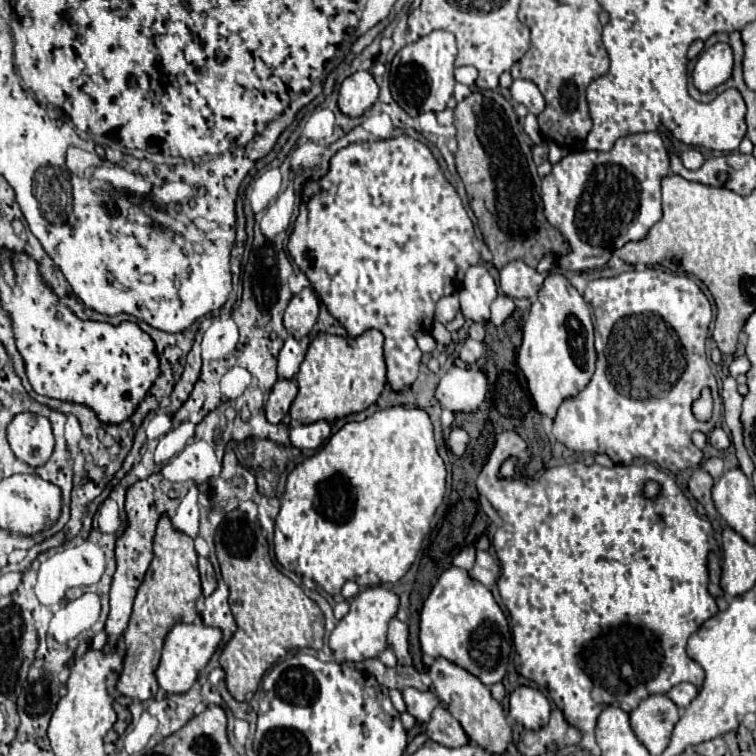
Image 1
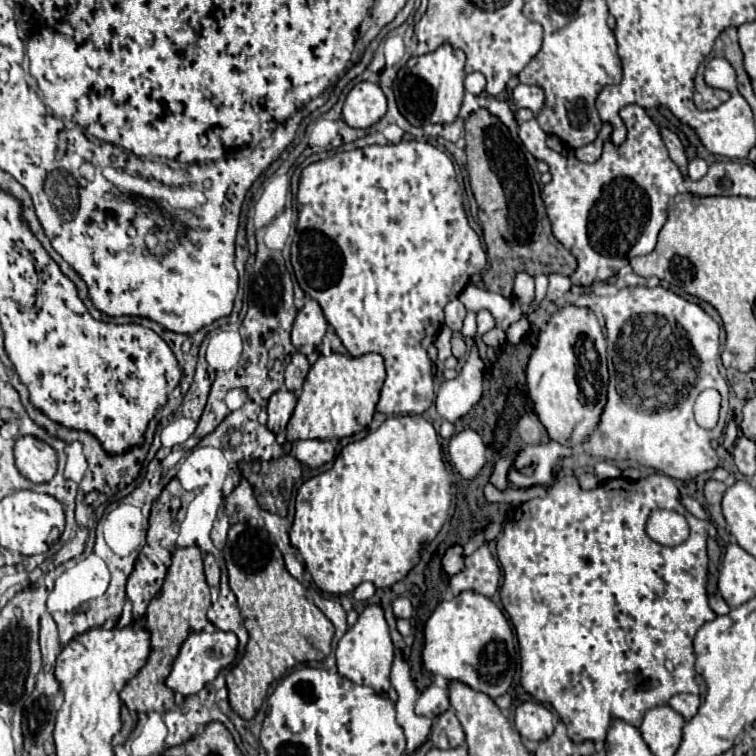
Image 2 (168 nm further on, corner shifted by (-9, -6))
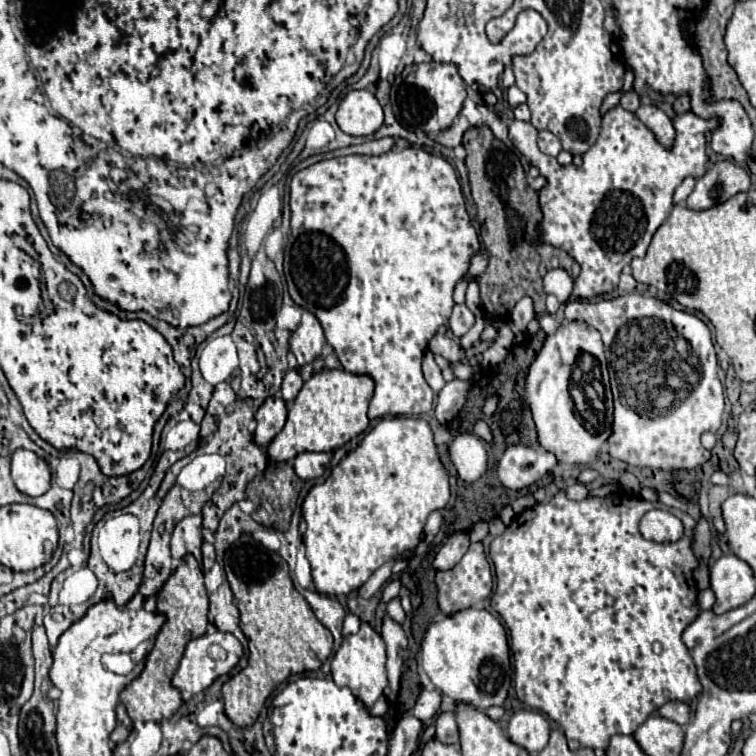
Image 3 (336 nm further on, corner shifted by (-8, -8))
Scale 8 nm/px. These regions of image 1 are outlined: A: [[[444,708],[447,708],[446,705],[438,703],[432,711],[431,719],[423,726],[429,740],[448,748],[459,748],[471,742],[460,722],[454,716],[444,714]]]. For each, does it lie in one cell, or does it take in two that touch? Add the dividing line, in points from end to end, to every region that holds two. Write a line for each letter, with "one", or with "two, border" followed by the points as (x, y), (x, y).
A: one

